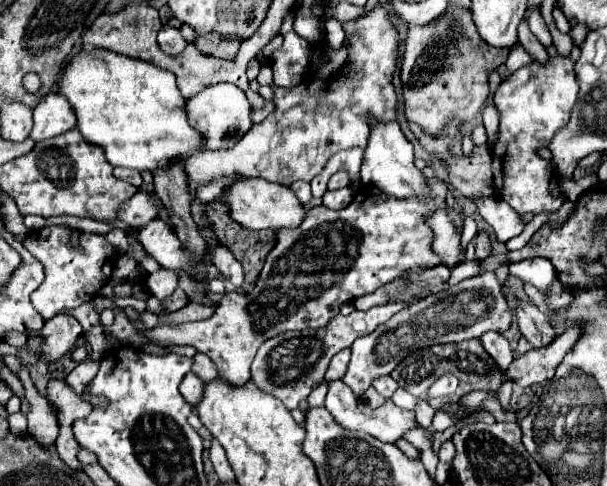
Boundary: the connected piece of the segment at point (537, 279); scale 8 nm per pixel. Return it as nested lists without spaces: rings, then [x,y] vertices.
[[[534,257],[526,259],[520,263],[510,263],[510,275],[522,279],[524,283],[532,283],[536,289],[550,289],[550,281],[554,281],[556,273],[548,271],[548,265],[552,265],[544,257]]]

